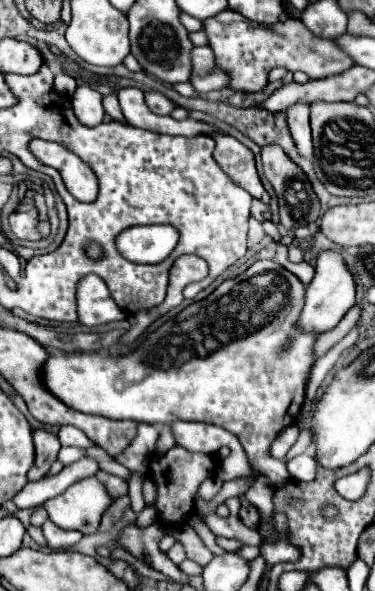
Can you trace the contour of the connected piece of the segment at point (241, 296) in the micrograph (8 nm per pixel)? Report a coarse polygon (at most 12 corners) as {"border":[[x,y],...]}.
{"border":[[260,259],[140,349],[54,353],[82,413],[204,421],[270,455],[320,335],[306,285]]}

